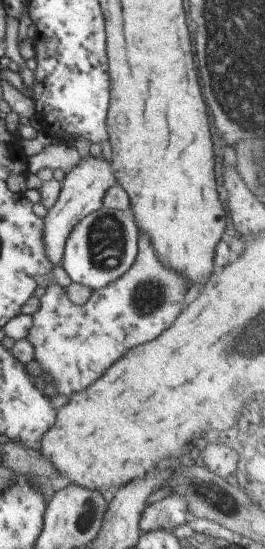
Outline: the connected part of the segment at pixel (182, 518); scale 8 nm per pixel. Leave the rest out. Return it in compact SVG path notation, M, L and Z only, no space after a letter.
M175 494L169 495L144 509L139 524L140 533L159 528L172 532L174 527L187 523L189 518L186 500Z

